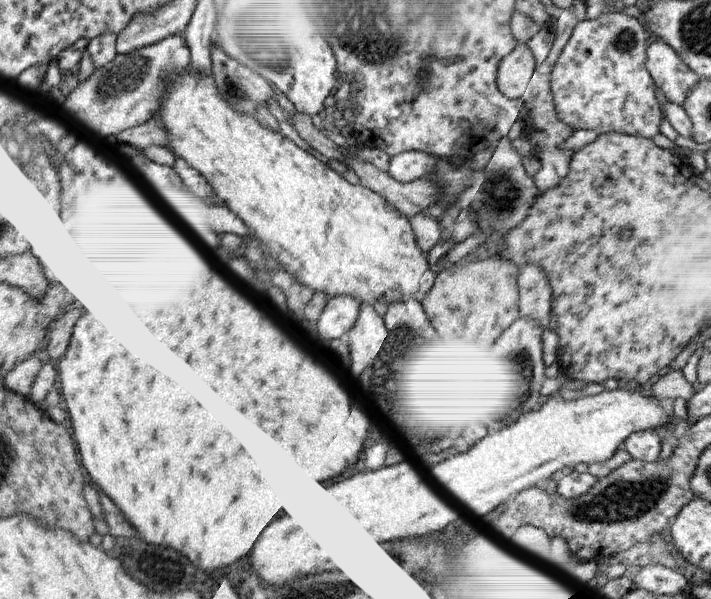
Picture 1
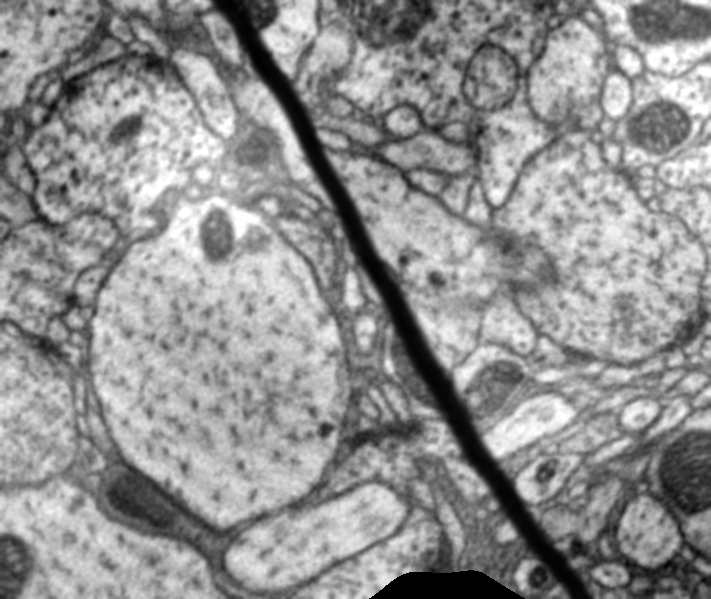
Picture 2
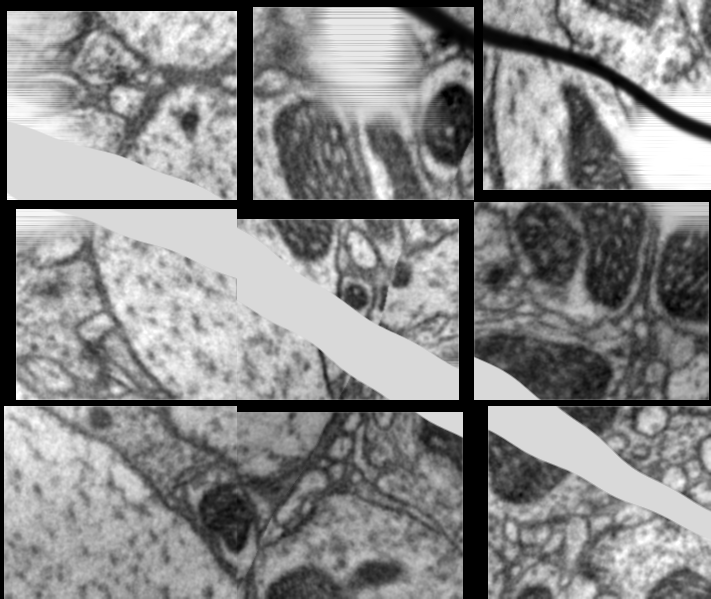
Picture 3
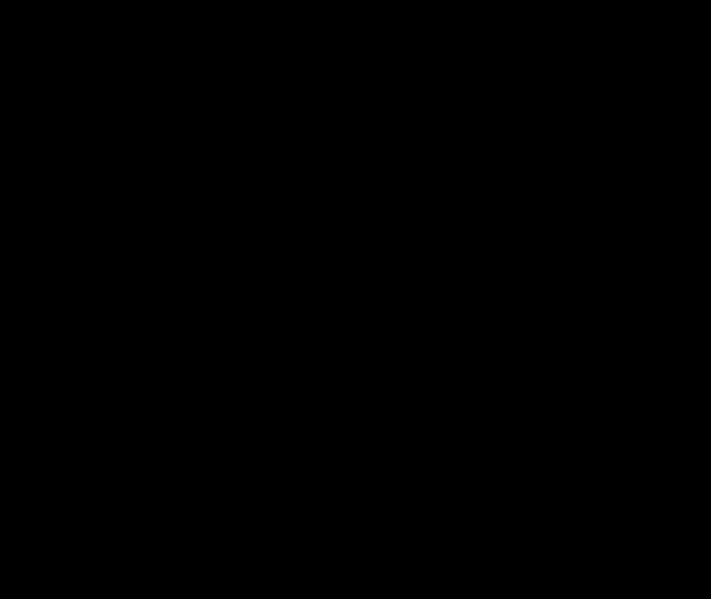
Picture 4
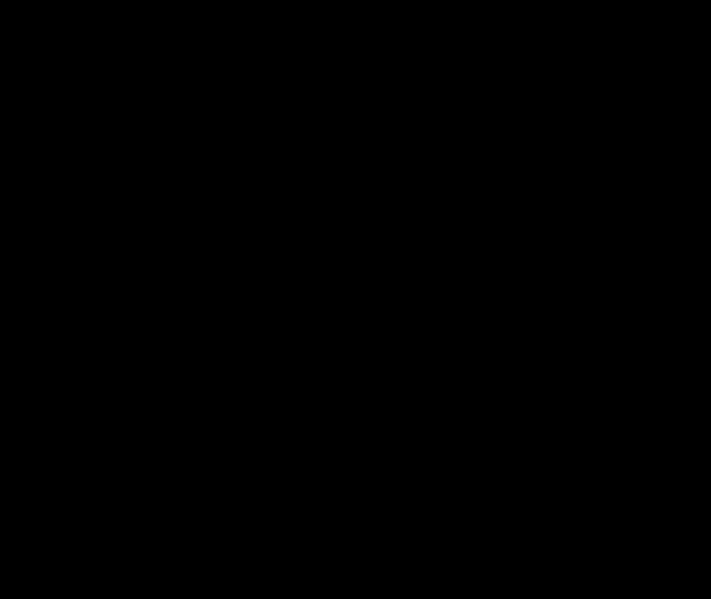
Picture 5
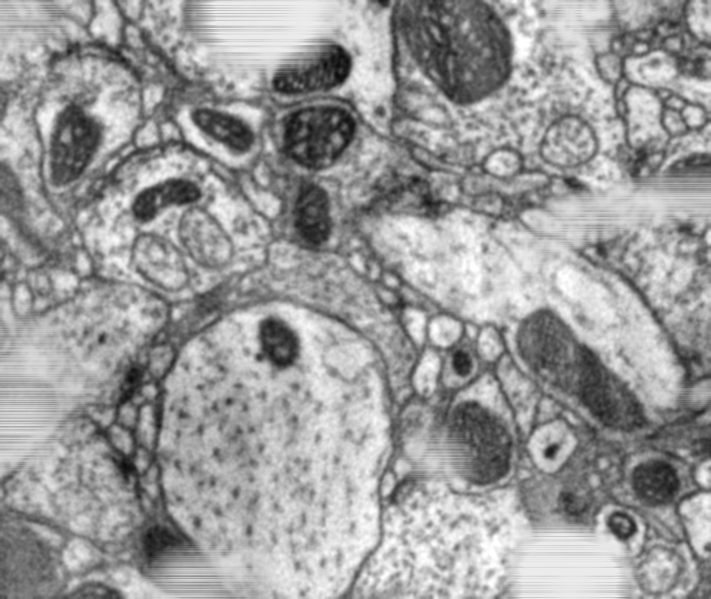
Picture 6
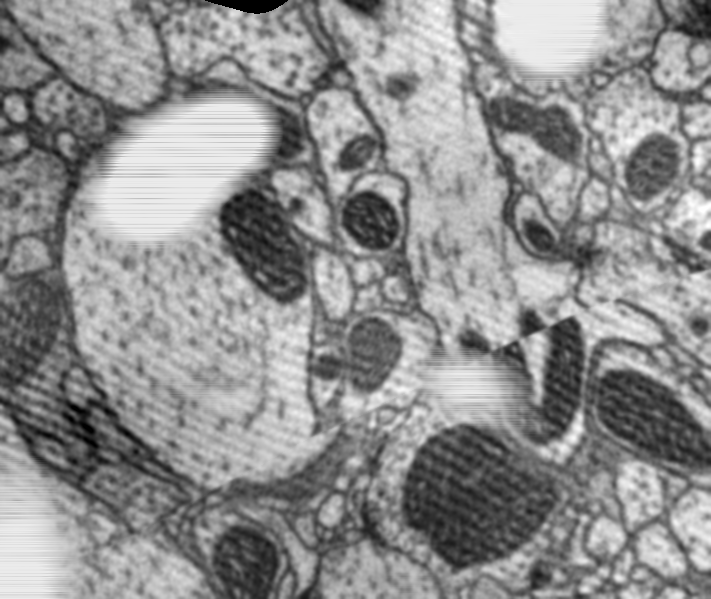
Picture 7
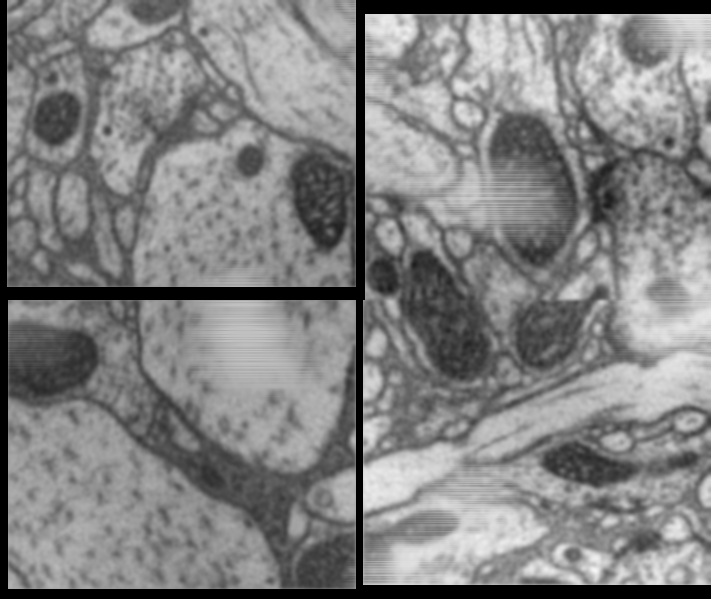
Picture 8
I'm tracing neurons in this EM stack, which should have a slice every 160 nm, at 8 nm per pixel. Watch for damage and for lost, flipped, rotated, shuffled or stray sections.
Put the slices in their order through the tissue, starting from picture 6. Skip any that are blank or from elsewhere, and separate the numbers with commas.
6, 2, 1, 8, 3, 7

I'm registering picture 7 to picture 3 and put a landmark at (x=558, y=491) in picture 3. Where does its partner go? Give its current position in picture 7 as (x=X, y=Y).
(x=521, y=557)

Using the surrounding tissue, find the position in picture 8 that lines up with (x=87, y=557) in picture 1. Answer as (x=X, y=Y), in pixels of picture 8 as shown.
(x=122, y=459)

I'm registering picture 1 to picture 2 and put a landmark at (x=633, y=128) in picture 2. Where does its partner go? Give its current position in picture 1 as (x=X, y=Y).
(x=677, y=121)

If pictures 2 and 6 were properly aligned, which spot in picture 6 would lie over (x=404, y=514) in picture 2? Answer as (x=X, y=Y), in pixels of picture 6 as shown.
(x=426, y=577)

